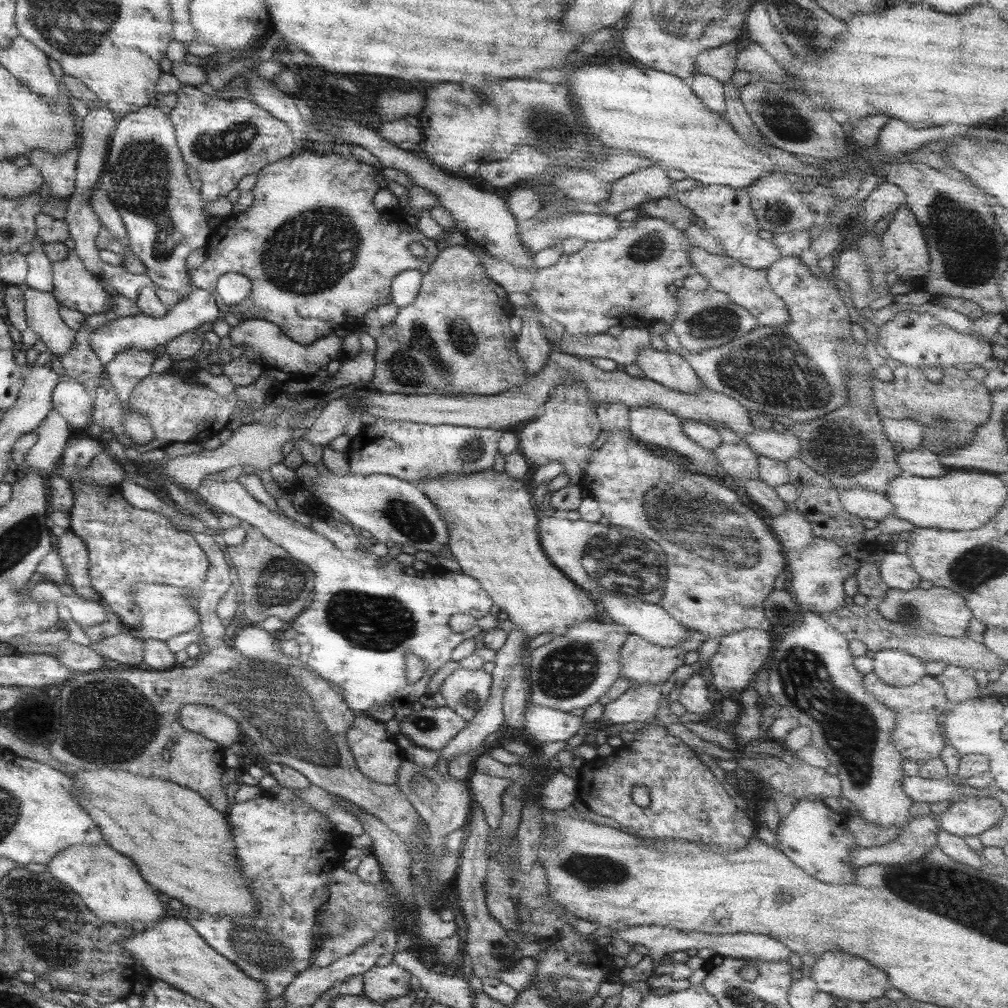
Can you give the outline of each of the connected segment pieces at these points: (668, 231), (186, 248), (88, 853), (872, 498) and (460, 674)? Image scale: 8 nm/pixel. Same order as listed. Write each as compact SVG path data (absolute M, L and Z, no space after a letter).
M639 217L634 226L622 227L612 239L587 242L580 250L572 254L563 254L556 264L548 268L527 270L514 266L507 260L494 258L462 231L462 235L466 238L467 252L482 260L486 274L496 284L507 293L528 294L536 303L538 311L548 319L558 322L570 336L604 334L614 326L620 326L623 330L636 328L650 330L650 327L658 322L672 325L679 313L679 304L674 294L668 291L668 286L678 278L687 277L693 268L687 253L690 241L683 238L683 233L659 218Z
M149 105L118 118L111 138L97 188L106 192L120 213L127 232L130 253L146 266L145 274L152 279L153 284L157 288L185 297L194 288L188 283L186 258L192 250L207 246L212 233L208 226L208 215L226 218L233 215L237 208L226 197L203 202L200 190L192 186L186 172L188 165L178 148L174 126L168 114L164 114L157 106Z
M106 842L98 846L91 844L69 846L58 852L54 860L46 864L46 868L54 878L80 894L88 910L102 922L110 924L142 922L145 928L148 928L168 915L166 914L168 908L164 908L162 900L158 900L152 886L144 882L136 863L131 858L116 852Z
M861 486L839 489L844 510L860 519L881 521L895 512L892 502L884 494L872 492Z
M458 668L443 680L439 692L446 700L446 707L470 721L487 701L491 686L491 674L483 669Z

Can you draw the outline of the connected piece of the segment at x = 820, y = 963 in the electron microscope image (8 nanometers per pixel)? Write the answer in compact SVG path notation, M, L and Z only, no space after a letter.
M829 950L818 956L812 967L811 977L820 992L832 995L846 1003L859 1002L862 1004L884 997L886 984L889 984L888 975L883 970L872 966L872 963L863 958L839 950Z

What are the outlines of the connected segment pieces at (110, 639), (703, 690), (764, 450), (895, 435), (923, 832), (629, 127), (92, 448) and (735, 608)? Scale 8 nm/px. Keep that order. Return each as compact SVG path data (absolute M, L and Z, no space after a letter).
M121 632L119 634L104 637L98 642L90 642L90 647L96 654L114 660L119 664L142 667L144 658L143 642L133 634Z
M702 674L692 675L689 679L685 680L685 684L680 689L678 702L686 708L687 713L693 718L703 721L706 717L711 717L708 713L710 710L714 710L714 707L712 706L712 699L708 696L710 688L712 689L712 687L706 685L706 681L703 680Z
M754 429L744 441L759 455L772 460L786 462L789 458L799 456L801 451L799 438L786 430L778 433L773 429Z
M881 417L886 438L894 444L900 444L903 450L914 450L923 444L923 428L919 422L910 418L897 421L893 418Z
M919 815L903 826L899 835L888 844L870 848L856 847L850 860L856 867L868 865L890 866L920 861L937 846L936 820L929 815Z
M618 62L612 66L584 66L570 76L570 92L572 92L570 98L574 98L576 106L580 108L586 128L604 146L642 155L664 170L680 170L687 178L706 186L719 185L735 190L746 190L756 181L768 177L771 172L785 172L794 182L800 181L800 188L824 182L830 177L830 171L826 172L816 165L802 162L785 150L768 144L755 147L746 142L725 118L712 114L706 106L702 106L700 98L693 94L689 80L677 78L663 71L647 67L636 68Z
M97 438L70 439L55 472L70 483L74 495L69 510L69 532L82 539L88 548L90 587L127 626L141 625L141 610L134 603L134 590L130 590L130 586L136 582L172 584L180 588L190 612L195 613L194 592L205 584L210 567L206 554L190 533L180 531L164 515L134 508L118 490L114 490L115 495L110 495L107 486L96 486L79 477L79 472L97 454L105 451L105 445Z
M601 402L597 404L596 414L601 424L601 430L610 432L610 436L600 448L597 448L592 453L580 487L587 490L590 496L598 501L600 510L602 511L602 517L610 522L610 526L612 525L612 527L616 527L617 529L628 528L660 544L660 547L666 554L667 576L658 585L658 588L662 588L662 599L660 600L659 606L664 608L682 626L685 626L689 631L699 632L705 640L720 638L720 636L740 632L746 628L772 631L771 622L766 618L763 609L763 603L773 591L773 585L776 582L776 578L778 578L778 574L785 569L784 549L780 545L779 540L775 538L775 535L771 532L769 526L764 523L764 520L752 509L744 505L738 495L730 488L721 485L721 482L710 479L706 475L698 476L697 473L692 472L686 466L680 464L680 461L670 461L664 457L660 457L660 455L656 455L650 449L646 449L636 438L633 438L629 431L629 409L629 406L622 403Z

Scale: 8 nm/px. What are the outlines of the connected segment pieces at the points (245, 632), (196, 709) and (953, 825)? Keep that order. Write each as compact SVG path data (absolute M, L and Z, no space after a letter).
M247 624L239 628L232 640L232 646L244 658L287 665L289 659L286 660L281 649L274 647L276 640L272 633L262 629L262 627L258 628L255 624Z
M184 705L179 708L177 718L186 730L224 747L238 742L241 733L233 718L210 706Z
M967 796L940 815L940 824L942 830L958 837L978 836L1004 816L1004 807L994 796Z

